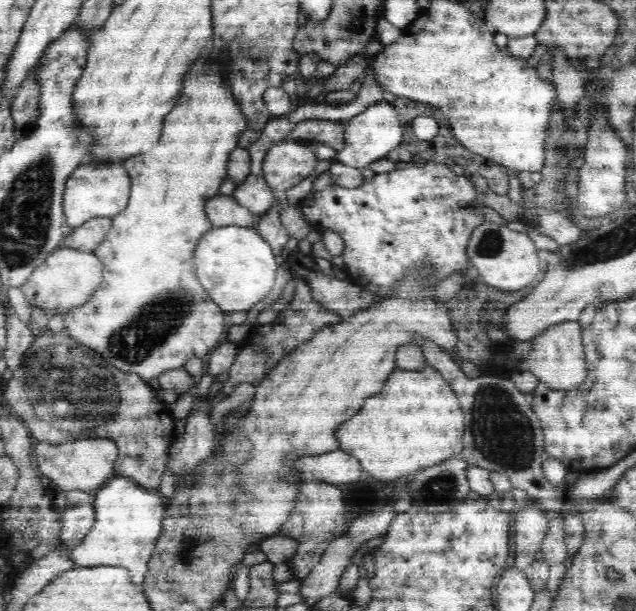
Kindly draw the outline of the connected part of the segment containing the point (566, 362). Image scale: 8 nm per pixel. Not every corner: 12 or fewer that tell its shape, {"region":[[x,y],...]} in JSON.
{"region":[[577,320],[535,336],[524,360],[547,389],[566,391],[588,372]]}

